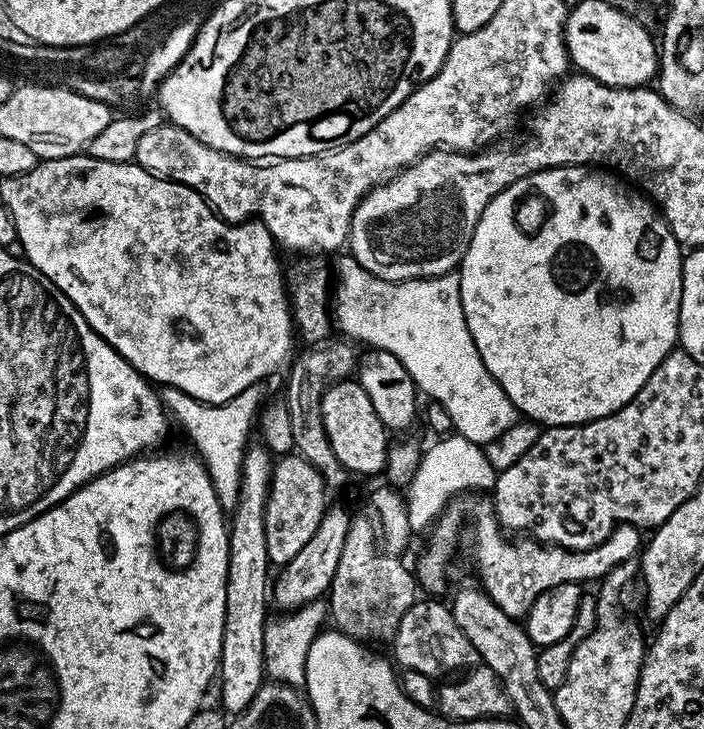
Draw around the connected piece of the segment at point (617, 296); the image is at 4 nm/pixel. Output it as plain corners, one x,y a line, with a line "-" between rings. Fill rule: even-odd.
592,166
546,168
506,186
506,190
495,196
486,206
486,210
482,210
482,218
458,269
466,326
474,338
474,346
478,346
478,354
486,370
490,370
502,390
506,390
510,402
514,402
517,410
529,421
540,426
589,424
592,420
625,408
635,400
638,390
642,390
650,374
654,374
656,367
677,347
683,273
682,245
674,238
655,203
611,171
597,170

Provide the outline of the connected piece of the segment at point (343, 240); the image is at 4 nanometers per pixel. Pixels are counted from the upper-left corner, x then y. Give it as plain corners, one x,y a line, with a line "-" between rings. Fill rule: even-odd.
161,122
154,130
149,130
147,134
142,134
142,138
138,138
134,160
147,172
190,186
211,204
212,209
222,220
229,222
247,222
253,218
259,220
270,230
277,245
284,247
285,244
296,252
304,252
300,254
336,251
339,253
348,244
348,234
352,230
352,215
362,198
360,156
356,156
356,172
348,172
348,176
340,180
340,156
335,152
326,152
323,156
299,156
297,160
279,158
271,162
241,160
206,146
198,138
194,138
194,134
182,130
171,122

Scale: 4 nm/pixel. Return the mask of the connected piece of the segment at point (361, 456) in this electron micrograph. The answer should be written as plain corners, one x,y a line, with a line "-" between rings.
349,378
332,384
322,394
320,409
326,438
344,469
352,474
361,472
364,476
383,473
384,463
388,461
390,436
378,414
374,414
374,406
370,398
366,398
366,390
362,390
360,383

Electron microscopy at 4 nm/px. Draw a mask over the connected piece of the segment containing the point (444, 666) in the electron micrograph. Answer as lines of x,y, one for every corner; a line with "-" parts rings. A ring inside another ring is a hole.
417,599
416,604
406,610
402,626
398,626
396,639
390,644
390,648
396,651
395,663
401,669
418,670
433,678
439,678
443,672
452,672
455,668
471,669
478,660
474,646
470,646
470,638
466,638
458,622
454,622
451,607
447,603
439,604
436,600
439,599

